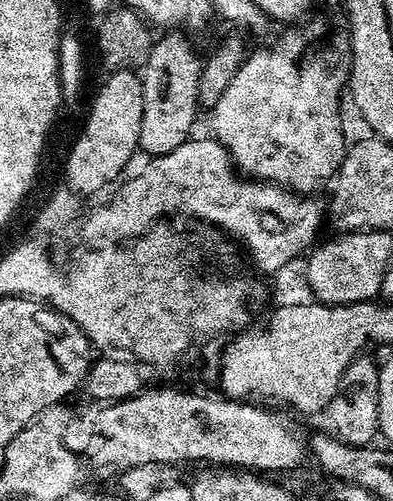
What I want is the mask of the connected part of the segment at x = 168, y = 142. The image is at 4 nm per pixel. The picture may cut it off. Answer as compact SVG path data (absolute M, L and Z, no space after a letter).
M184 31L166 32L169 32L166 36L158 35L154 39L153 47L143 61L145 72L140 73L143 86L143 122L139 130L139 148L146 157L171 154L175 146L190 139L194 131L193 119L197 116L197 108L199 109L197 95L202 57L197 57L197 52L193 49L192 42L184 36Z

